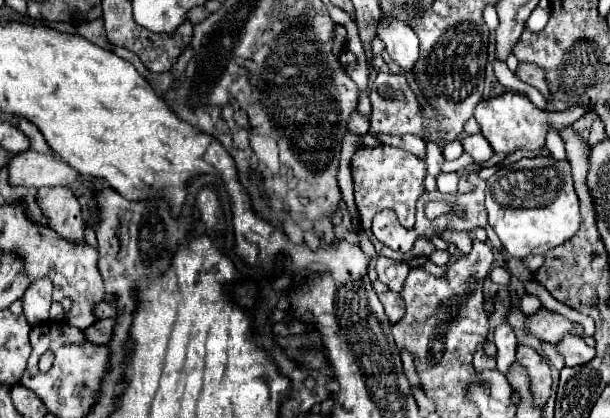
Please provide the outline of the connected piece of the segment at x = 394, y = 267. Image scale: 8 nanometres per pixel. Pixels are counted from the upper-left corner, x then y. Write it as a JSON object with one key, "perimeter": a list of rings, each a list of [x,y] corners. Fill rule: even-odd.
{"perimeter":[[[378,257],[376,259],[376,273],[378,279],[390,289],[400,293],[402,291],[402,283],[408,277],[408,263],[400,263],[388,257]]]}

